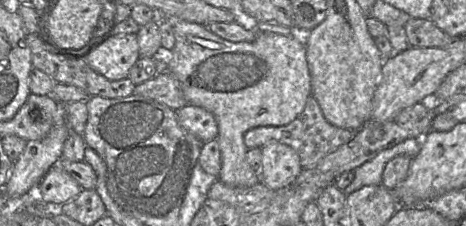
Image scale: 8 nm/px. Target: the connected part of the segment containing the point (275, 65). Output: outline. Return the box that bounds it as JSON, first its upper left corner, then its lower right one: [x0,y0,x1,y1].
[158,16,312,187]

